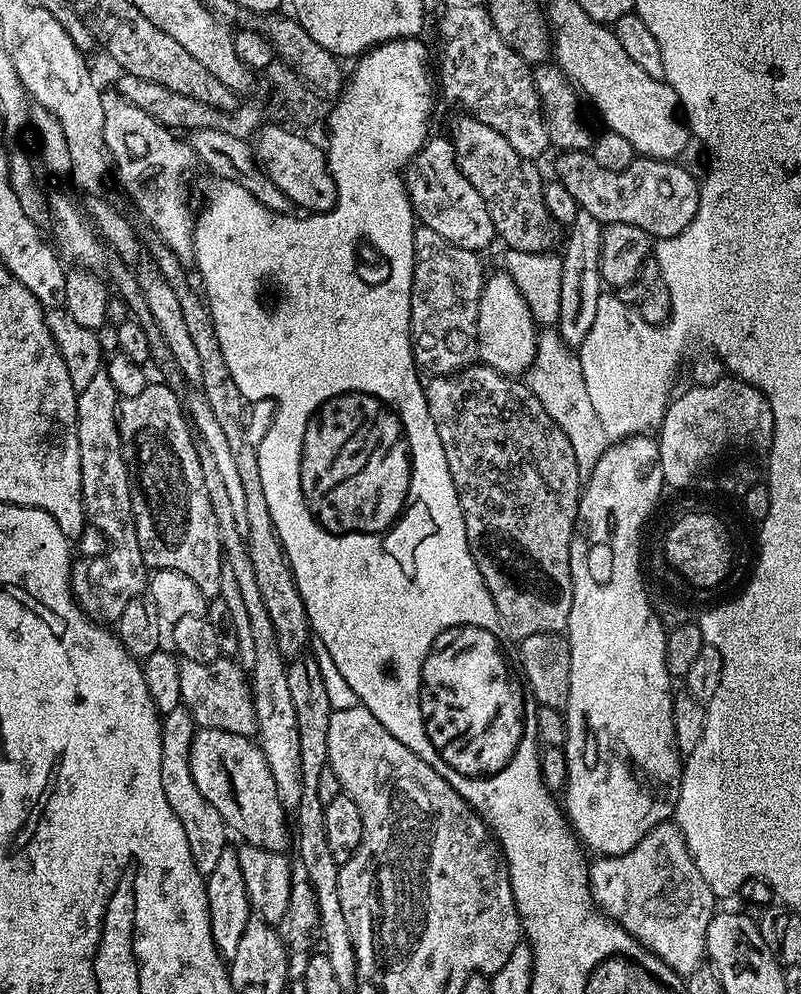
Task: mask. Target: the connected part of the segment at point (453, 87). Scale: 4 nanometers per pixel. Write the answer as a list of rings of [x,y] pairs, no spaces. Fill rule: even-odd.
[[[456,4],[453,8],[445,7],[443,9],[444,17],[440,20],[440,80],[438,76],[438,84],[444,87],[444,92],[456,104],[461,104],[463,111],[467,115],[478,118],[478,122],[486,122],[486,126],[494,126],[494,130],[498,130],[498,134],[502,134],[502,138],[506,138],[506,142],[510,142],[510,146],[514,146],[514,150],[518,150],[518,154],[529,158],[537,158],[544,151],[549,151],[548,142],[548,126],[544,122],[544,113],[540,111],[540,99],[538,98],[538,90],[532,81],[532,68],[518,55],[510,46],[506,46],[506,42],[502,38],[502,34],[498,34],[498,30],[494,30],[494,22],[488,16],[487,7],[476,4]]]

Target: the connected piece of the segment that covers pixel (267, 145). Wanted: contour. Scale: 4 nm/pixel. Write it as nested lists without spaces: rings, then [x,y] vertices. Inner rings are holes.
[[[268,124],[254,136],[254,151],[257,160],[266,170],[272,182],[293,202],[297,209],[312,214],[329,212],[336,205],[337,177],[328,169],[324,152],[312,140],[307,140],[299,131],[283,128],[280,124]]]

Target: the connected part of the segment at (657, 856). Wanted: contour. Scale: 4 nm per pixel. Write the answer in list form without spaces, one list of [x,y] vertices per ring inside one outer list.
[[[675,823],[659,824],[621,856],[601,856],[590,864],[589,883],[597,908],[617,920],[632,937],[687,978],[706,958],[706,930],[718,911],[718,897],[706,886]]]

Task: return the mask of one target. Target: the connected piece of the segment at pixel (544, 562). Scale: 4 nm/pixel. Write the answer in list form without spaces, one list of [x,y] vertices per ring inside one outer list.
[[[476,362],[458,372],[450,373],[449,376],[432,376],[429,381],[427,381],[424,393],[428,399],[430,418],[434,418],[438,438],[442,438],[442,450],[446,450],[446,466],[450,466],[450,478],[454,478],[454,490],[458,490],[458,502],[462,506],[462,518],[466,522],[466,538],[472,551],[472,557],[482,574],[485,586],[494,598],[494,606],[500,615],[501,625],[505,629],[509,628],[516,638],[543,632],[563,633],[568,626],[572,605],[570,542],[572,531],[576,529],[576,515],[582,491],[582,475],[578,462],[575,460],[570,439],[543,409],[542,403],[534,396],[527,383],[511,376],[503,376],[498,370],[489,368],[487,364]]]

